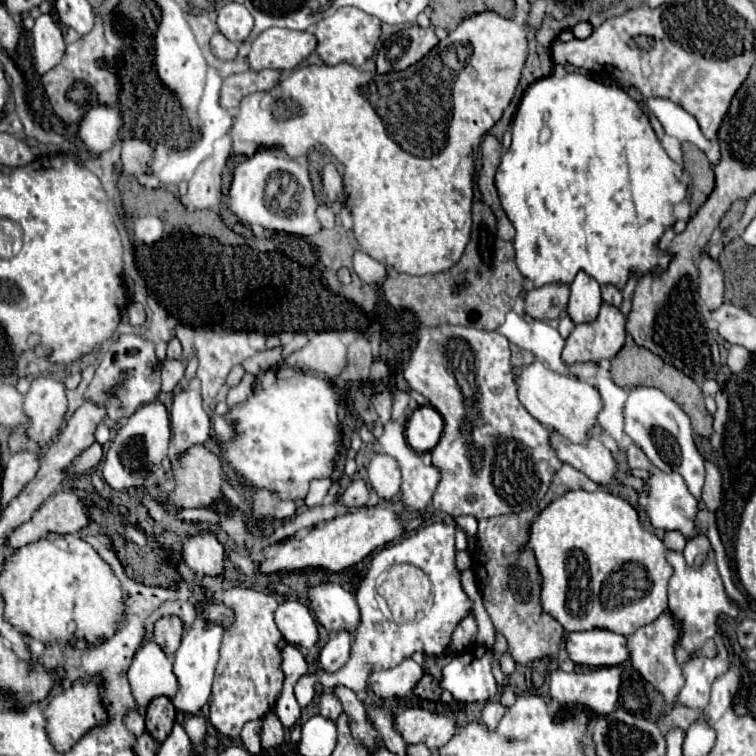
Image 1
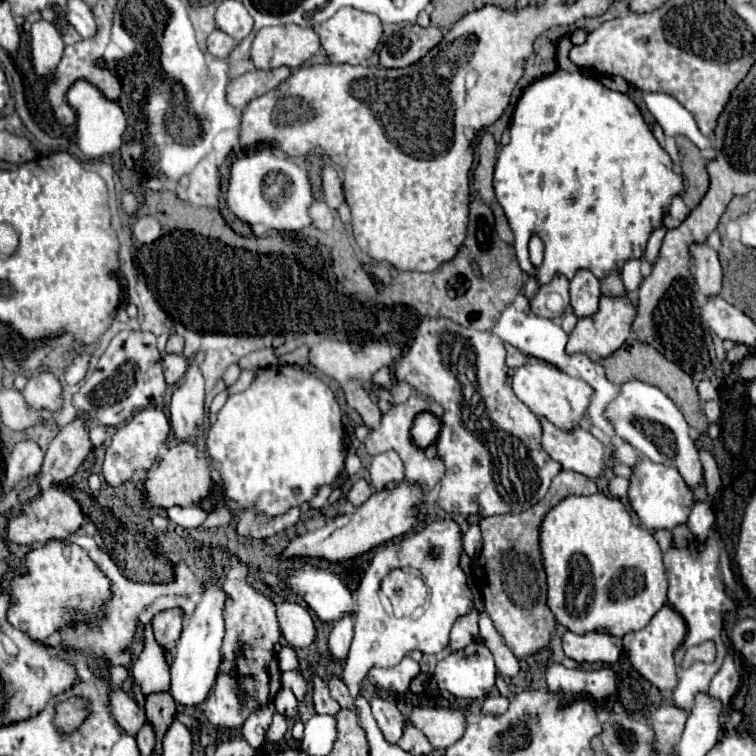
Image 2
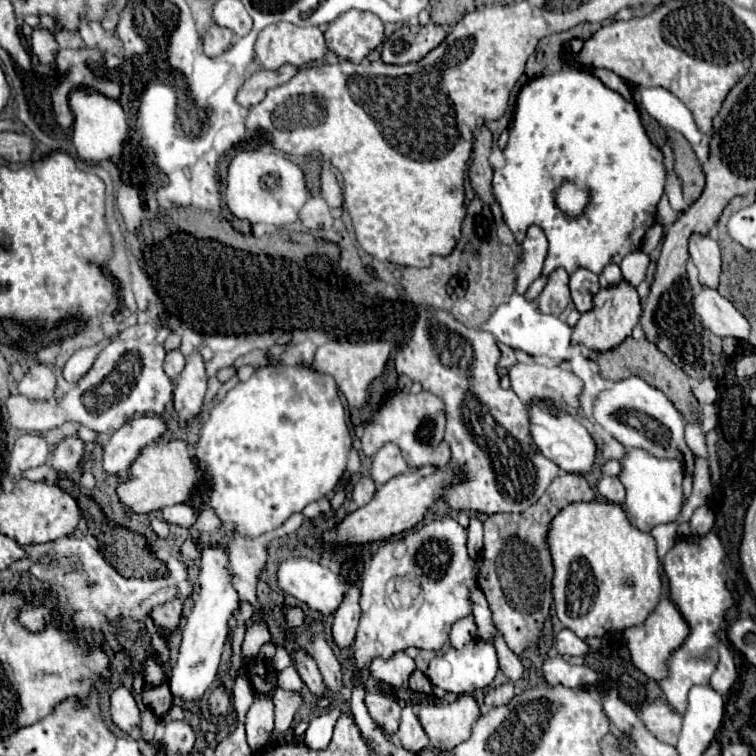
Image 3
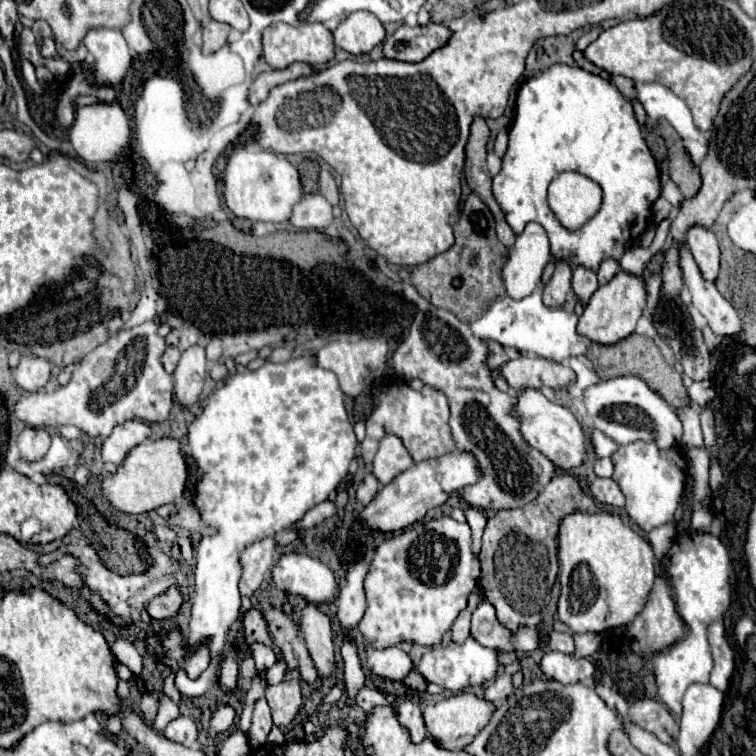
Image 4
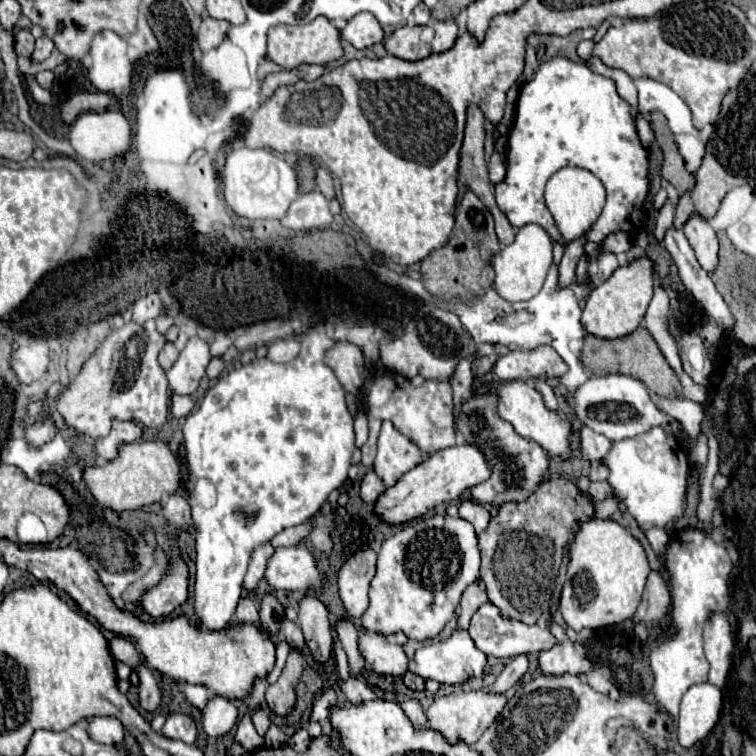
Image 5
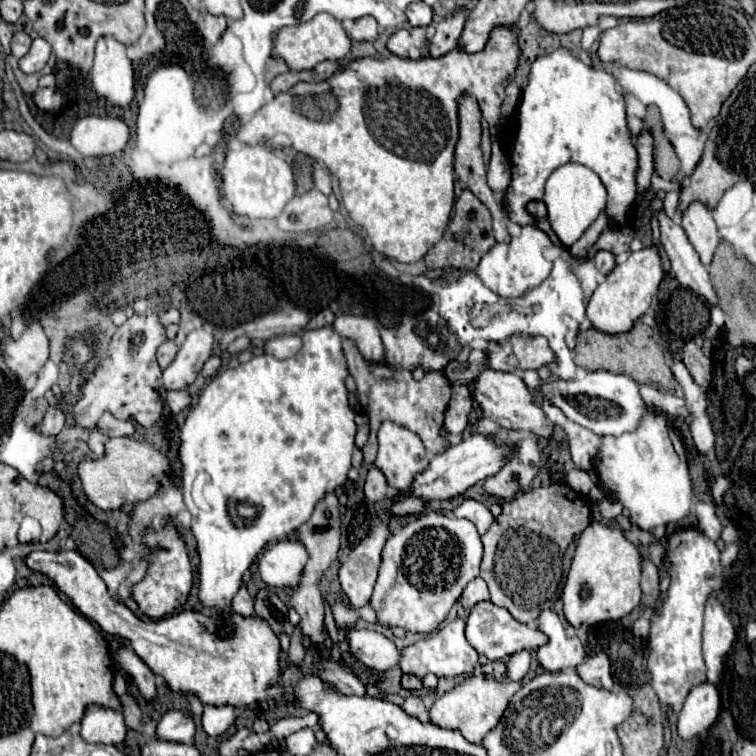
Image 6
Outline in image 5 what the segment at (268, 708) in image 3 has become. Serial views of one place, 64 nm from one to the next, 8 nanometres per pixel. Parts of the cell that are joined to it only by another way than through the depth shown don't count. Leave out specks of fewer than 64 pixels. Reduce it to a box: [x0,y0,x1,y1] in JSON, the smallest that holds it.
[252,708,270,736]

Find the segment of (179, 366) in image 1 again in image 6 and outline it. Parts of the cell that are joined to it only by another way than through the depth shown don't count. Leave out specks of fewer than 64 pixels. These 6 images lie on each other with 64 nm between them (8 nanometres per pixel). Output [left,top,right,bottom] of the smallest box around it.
[156,340,178,368]

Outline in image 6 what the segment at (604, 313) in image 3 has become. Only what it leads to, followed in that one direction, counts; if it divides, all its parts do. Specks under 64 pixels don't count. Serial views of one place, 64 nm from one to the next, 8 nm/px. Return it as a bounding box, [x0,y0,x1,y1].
[586,248,664,334]

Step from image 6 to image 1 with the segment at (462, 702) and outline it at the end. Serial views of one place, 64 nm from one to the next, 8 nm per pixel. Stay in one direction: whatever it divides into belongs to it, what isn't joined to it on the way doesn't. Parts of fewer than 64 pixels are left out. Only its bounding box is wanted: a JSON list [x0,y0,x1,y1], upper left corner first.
[394,708,456,750]

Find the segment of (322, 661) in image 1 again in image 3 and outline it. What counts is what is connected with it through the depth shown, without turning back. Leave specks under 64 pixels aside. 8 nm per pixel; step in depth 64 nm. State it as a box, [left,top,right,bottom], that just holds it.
[332,584,360,650]

